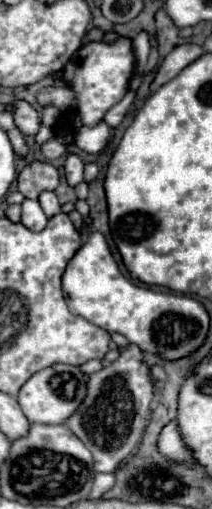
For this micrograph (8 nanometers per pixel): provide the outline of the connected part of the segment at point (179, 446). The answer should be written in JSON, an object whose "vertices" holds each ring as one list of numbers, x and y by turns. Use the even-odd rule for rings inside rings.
{"vertices":[[169,423,163,431,161,431,161,437,159,437,159,451,171,459,171,461,183,461,187,455,185,455,185,445,183,445,183,439,177,431,177,425]]}

